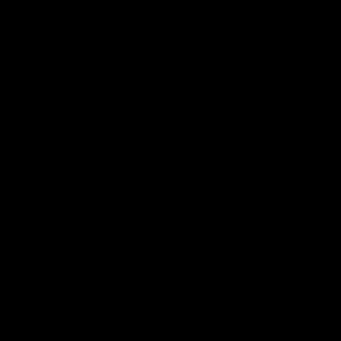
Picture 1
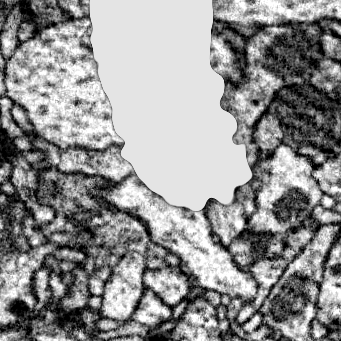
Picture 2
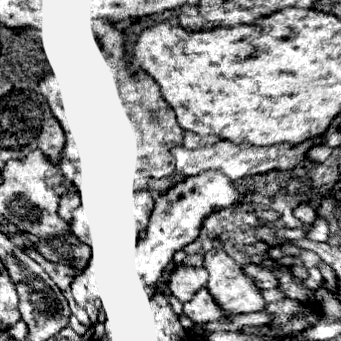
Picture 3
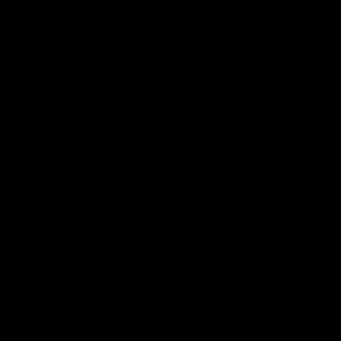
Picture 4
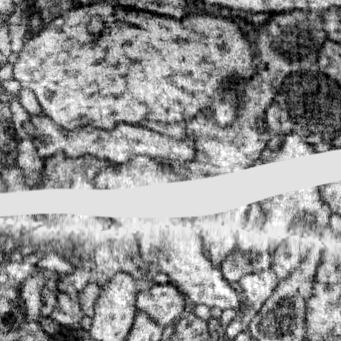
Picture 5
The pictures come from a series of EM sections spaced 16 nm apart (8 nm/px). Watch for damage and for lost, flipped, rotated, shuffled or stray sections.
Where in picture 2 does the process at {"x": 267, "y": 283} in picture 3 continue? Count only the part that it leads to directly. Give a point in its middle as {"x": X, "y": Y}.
{"x": 96, "y": 279}

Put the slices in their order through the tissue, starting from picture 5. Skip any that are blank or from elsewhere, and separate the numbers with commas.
5, 2, 3

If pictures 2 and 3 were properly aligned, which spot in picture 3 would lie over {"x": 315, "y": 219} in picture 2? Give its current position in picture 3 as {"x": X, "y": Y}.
{"x": 2, "y": 224}

